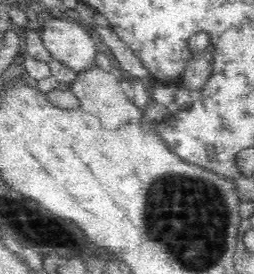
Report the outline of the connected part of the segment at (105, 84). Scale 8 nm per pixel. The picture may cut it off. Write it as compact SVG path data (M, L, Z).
M93 66L90 70L80 73L70 87L79 99L80 109L99 118L103 129L116 130L126 123L140 120L142 117L142 111L125 95L121 87L121 77L115 72L108 73L98 66Z

